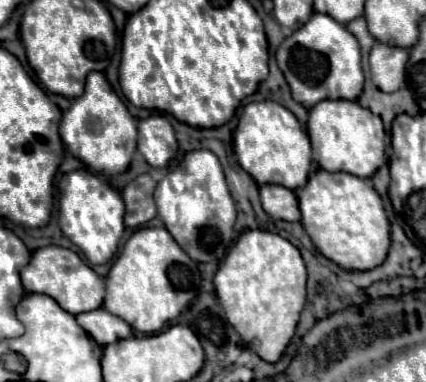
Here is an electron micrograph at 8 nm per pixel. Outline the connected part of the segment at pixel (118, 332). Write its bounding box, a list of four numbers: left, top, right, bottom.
[76,307,132,345]

